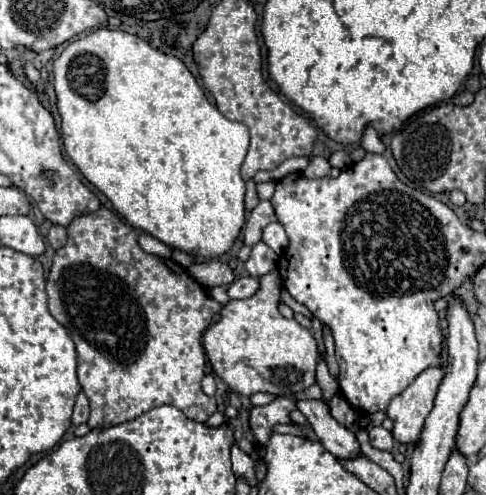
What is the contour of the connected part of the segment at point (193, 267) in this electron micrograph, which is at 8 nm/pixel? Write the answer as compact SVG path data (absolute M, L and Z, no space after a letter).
M205 261L205 263L191 263L187 267L189 275L201 285L201 287L215 287L223 285L227 287L229 283L235 281L235 275L227 263L221 261Z

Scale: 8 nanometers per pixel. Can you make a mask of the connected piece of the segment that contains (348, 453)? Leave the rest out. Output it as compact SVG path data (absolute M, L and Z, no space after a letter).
M327 399L297 401L297 409L309 419L309 425L331 455L337 459L355 459L361 455L359 441L355 445L355 433L331 417Z

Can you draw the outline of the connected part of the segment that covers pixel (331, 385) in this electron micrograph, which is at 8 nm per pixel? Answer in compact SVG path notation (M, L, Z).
M325 359L319 361L317 373L321 373L321 391L323 391L323 395L335 395L337 393L337 381L331 377Z

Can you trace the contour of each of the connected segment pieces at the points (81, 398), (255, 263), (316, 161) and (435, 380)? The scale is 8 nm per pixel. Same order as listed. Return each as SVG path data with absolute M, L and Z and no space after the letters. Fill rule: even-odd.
M81 391L81 393L77 395L71 421L73 421L73 425L81 425L81 423L87 423L87 417L89 417L89 401L87 401L85 393Z
M259 241L251 247L251 255L245 261L245 269L249 271L251 277L259 279L259 275L273 271L277 267L277 261L279 261L279 257L275 255L275 251L271 251L271 247L267 247L263 241Z
M313 157L311 163L309 163L309 167L303 171L303 175L305 175L307 179L317 179L317 177L329 175L329 169L331 169L331 165L329 165L327 159L323 159L323 157Z
M441 367L425 369L403 393L391 399L387 415L393 421L393 439L397 443L413 443L419 439L427 415L433 409L437 387L443 379Z

